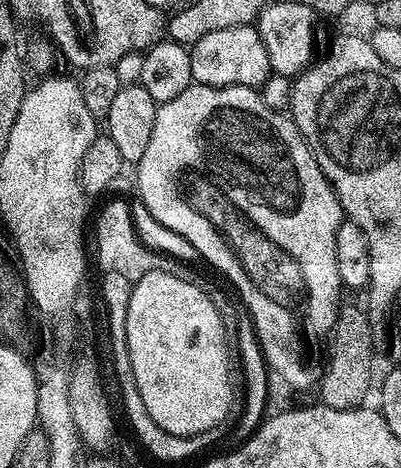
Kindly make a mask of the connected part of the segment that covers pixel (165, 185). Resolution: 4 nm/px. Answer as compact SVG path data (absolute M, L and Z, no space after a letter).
M188 86L183 92L179 92L179 96L175 96L175 100L158 105L151 141L147 144L147 152L143 152L143 160L135 164L135 170L137 190L141 193L138 194L139 201L150 210L151 216L171 232L190 241L198 250L200 257L204 261L209 261L241 293L246 306L244 309L253 320L268 369L279 372L293 386L294 391L301 392L308 386L316 387L320 383L323 369L323 343L333 333L337 311L343 302L339 264L335 260L337 233L343 215L331 184L323 176L311 148L306 144L292 117L288 113L272 110L267 104L263 104L260 93L251 86Z

